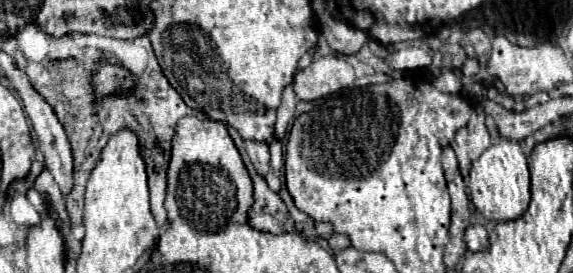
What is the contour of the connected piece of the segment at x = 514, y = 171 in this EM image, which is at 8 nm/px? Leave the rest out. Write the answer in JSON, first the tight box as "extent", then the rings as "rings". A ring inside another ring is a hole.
{"extent":[467,140,531,220],"rings":[[[499,140],[497,144],[491,144],[473,162],[467,182],[471,188],[471,202],[487,220],[515,220],[528,209],[531,199],[529,164],[517,142]]]}

